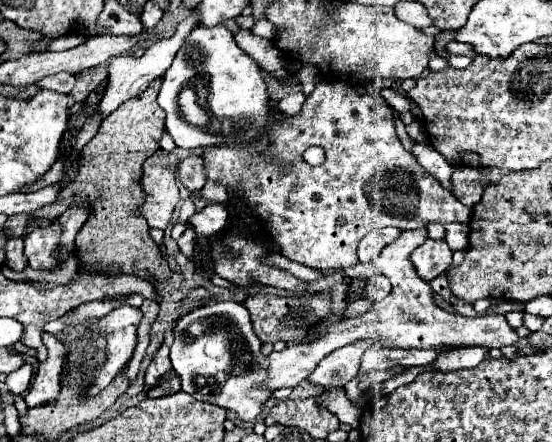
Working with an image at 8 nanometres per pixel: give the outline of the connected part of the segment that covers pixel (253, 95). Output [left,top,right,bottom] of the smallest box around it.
[158,24,270,148]

